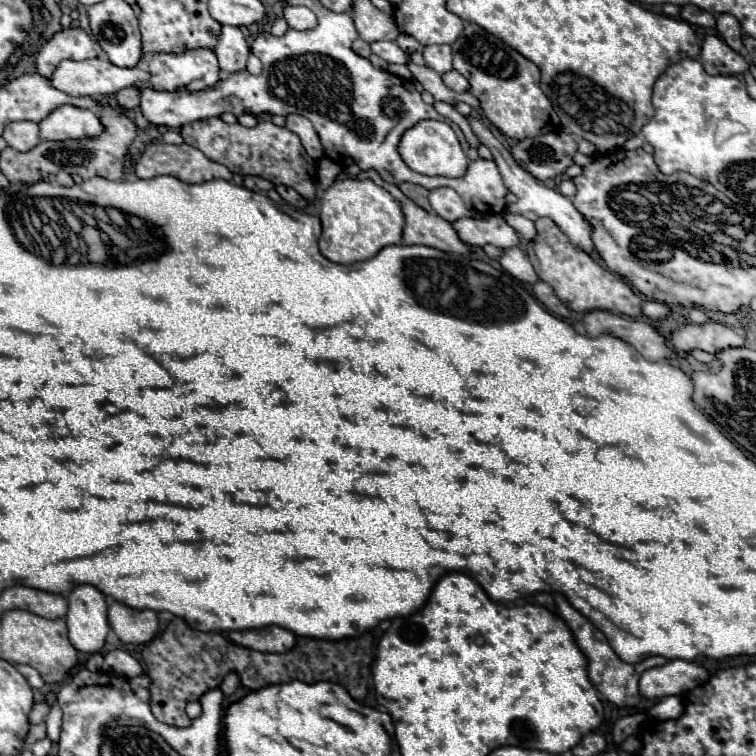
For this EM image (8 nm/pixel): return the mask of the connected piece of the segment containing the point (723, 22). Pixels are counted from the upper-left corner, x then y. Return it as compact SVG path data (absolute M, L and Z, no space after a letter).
M722 13L718 19L716 19L716 29L718 33L722 35L722 39L734 49L734 51L740 51L742 49L742 27L738 23L736 17L728 15L728 13Z

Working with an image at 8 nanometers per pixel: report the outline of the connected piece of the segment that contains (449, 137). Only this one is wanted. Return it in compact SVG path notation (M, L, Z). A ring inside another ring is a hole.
M424 119L418 121L414 127L406 129L400 145L398 145L402 161L416 173L422 175L444 175L444 177L462 177L468 159L464 157L464 151L460 147L460 141L454 133L454 129L446 121L436 121L436 119Z

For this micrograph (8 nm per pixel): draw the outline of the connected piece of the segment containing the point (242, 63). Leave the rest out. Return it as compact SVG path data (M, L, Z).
M224 25L222 35L220 35L220 43L214 49L214 53L218 57L222 71L238 73L238 71L246 69L246 59L250 55L250 49L248 49L248 43L238 27Z

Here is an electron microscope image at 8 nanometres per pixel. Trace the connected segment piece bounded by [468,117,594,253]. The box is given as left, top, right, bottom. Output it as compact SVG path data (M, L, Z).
M468 117L468 121L470 121L472 131L476 133L476 137L492 151L492 157L494 157L498 169L500 169L500 175L502 175L506 187L518 197L518 203L516 203L516 209L520 211L518 215L522 215L522 217L526 217L526 219L532 219L532 221L536 221L538 217L550 217L550 219L554 219L554 223L568 235L568 239L570 239L574 245L578 245L578 247L584 249L586 253L592 253L592 251L594 251L594 245L592 245L592 241L590 241L590 231L592 231L592 227L590 227L588 221L576 211L576 207L572 205L572 201L570 201L568 197L564 197L562 193L558 193L558 191L546 187L544 183L536 181L528 171L524 171L524 169L514 161L514 157L504 149L504 145L490 133L490 129L484 127L484 123L482 123L480 119Z

